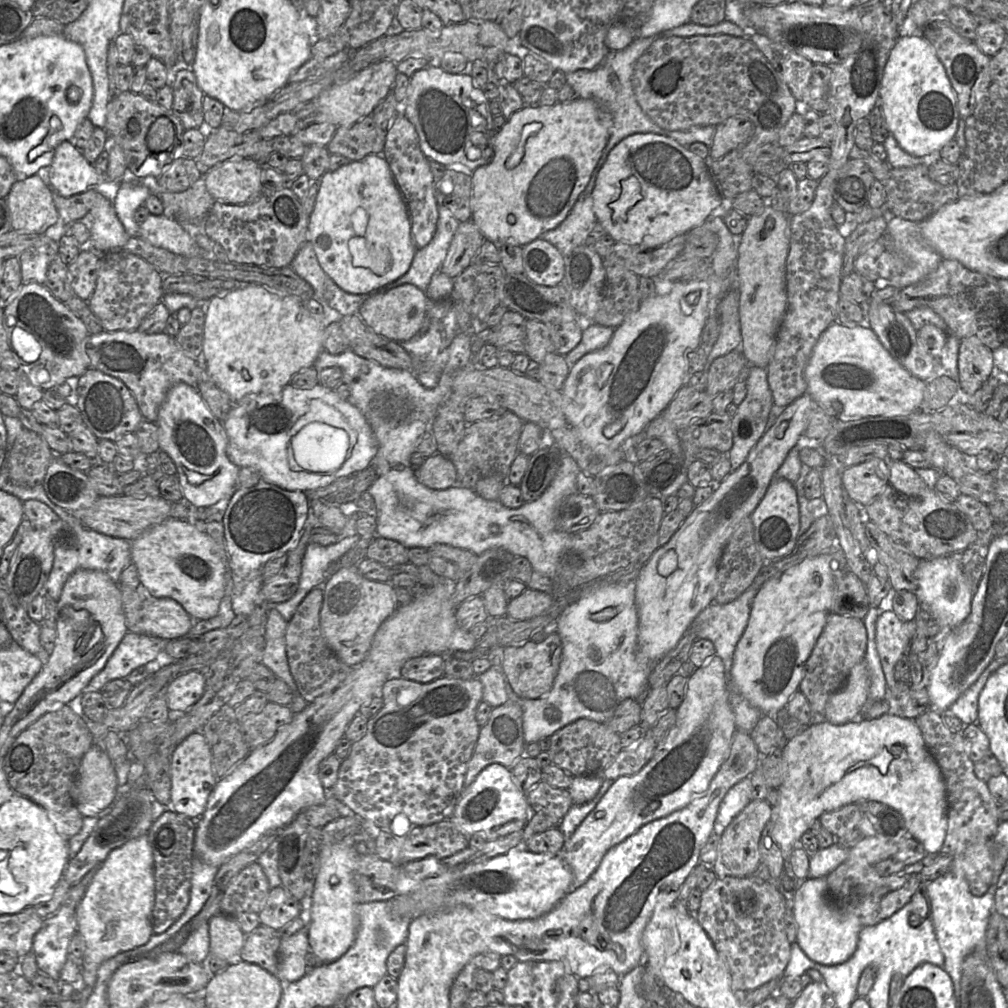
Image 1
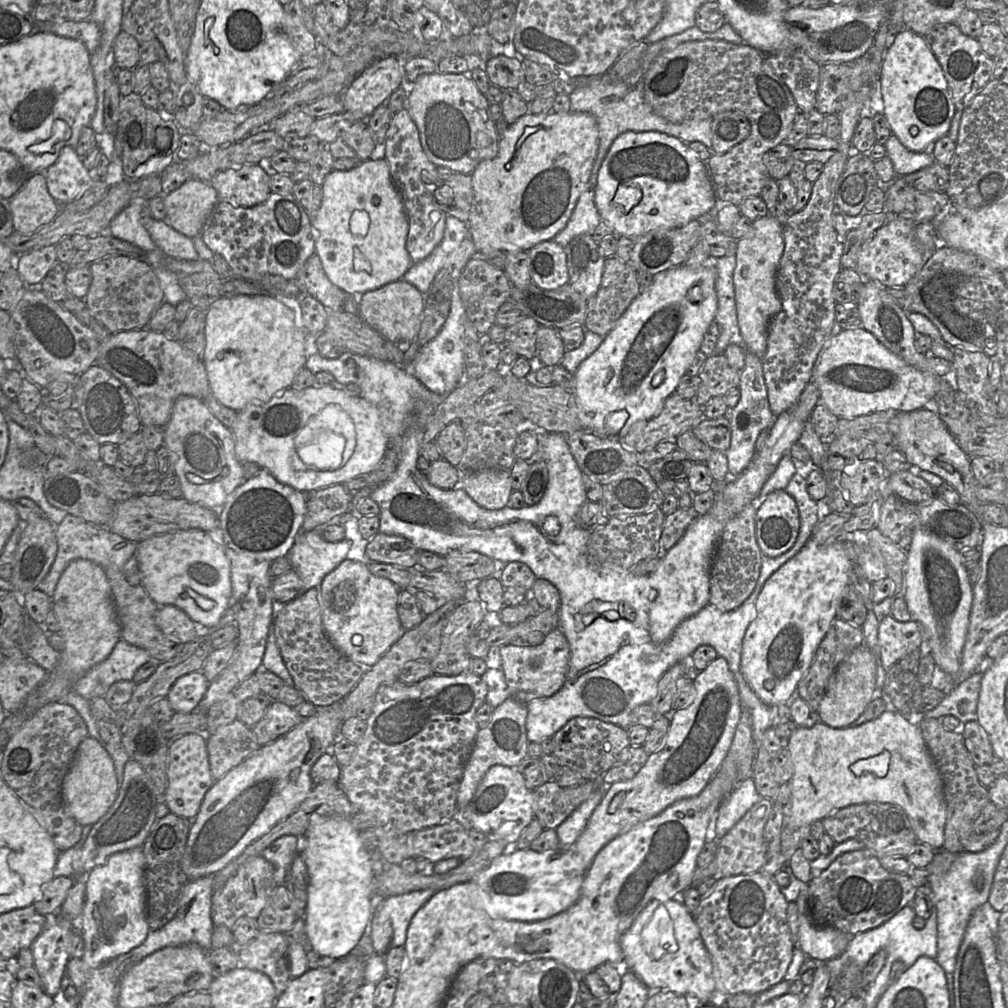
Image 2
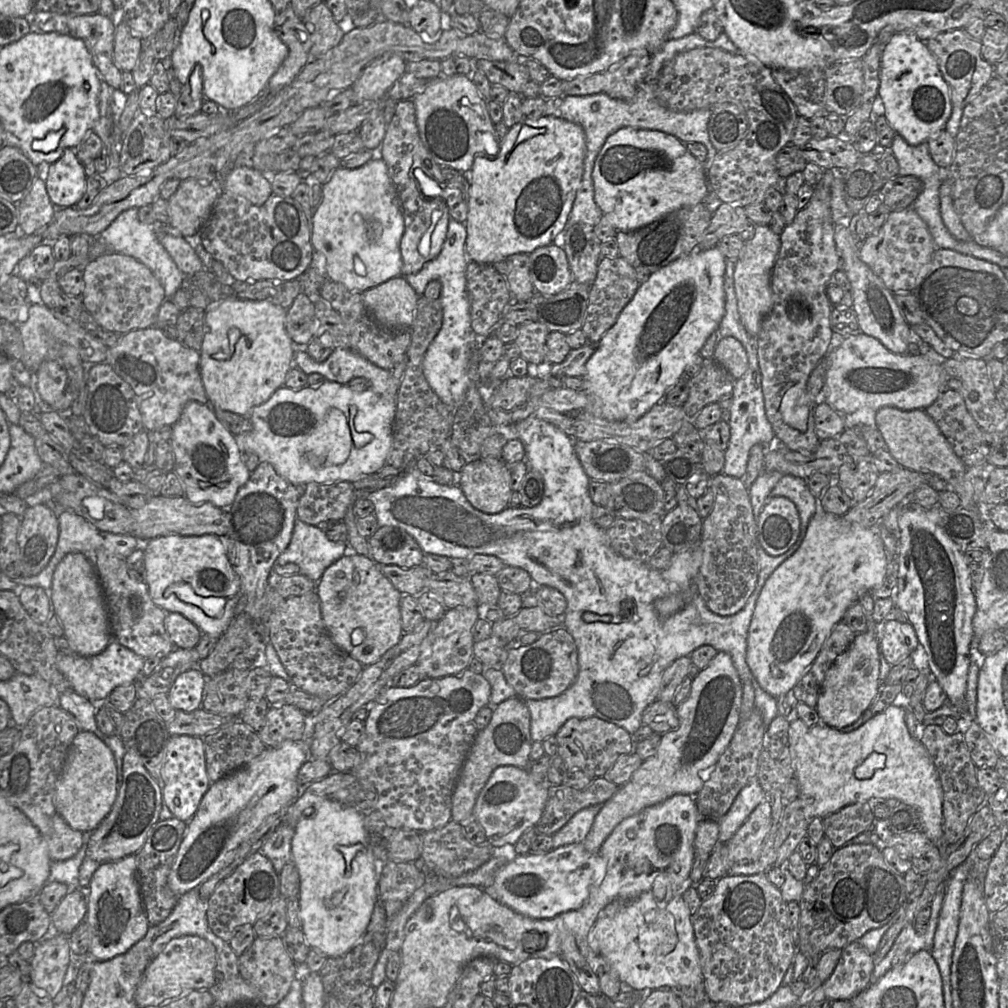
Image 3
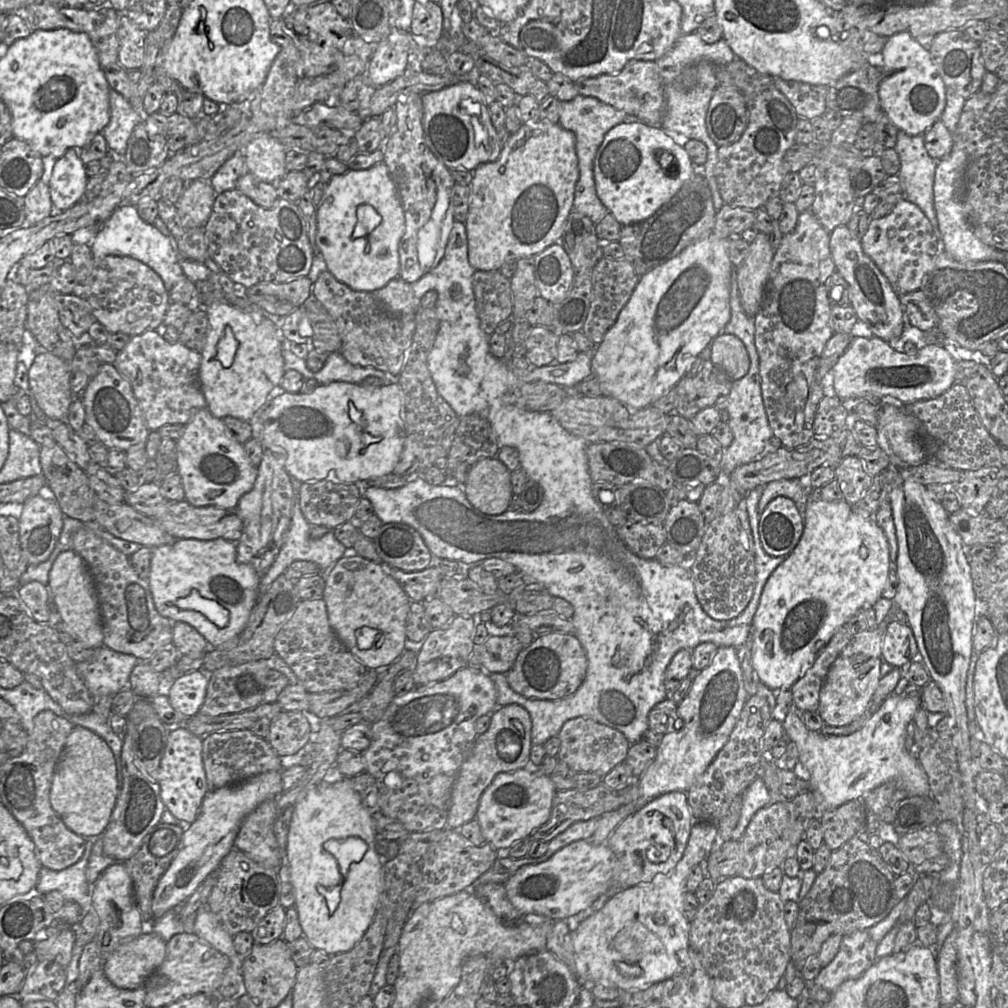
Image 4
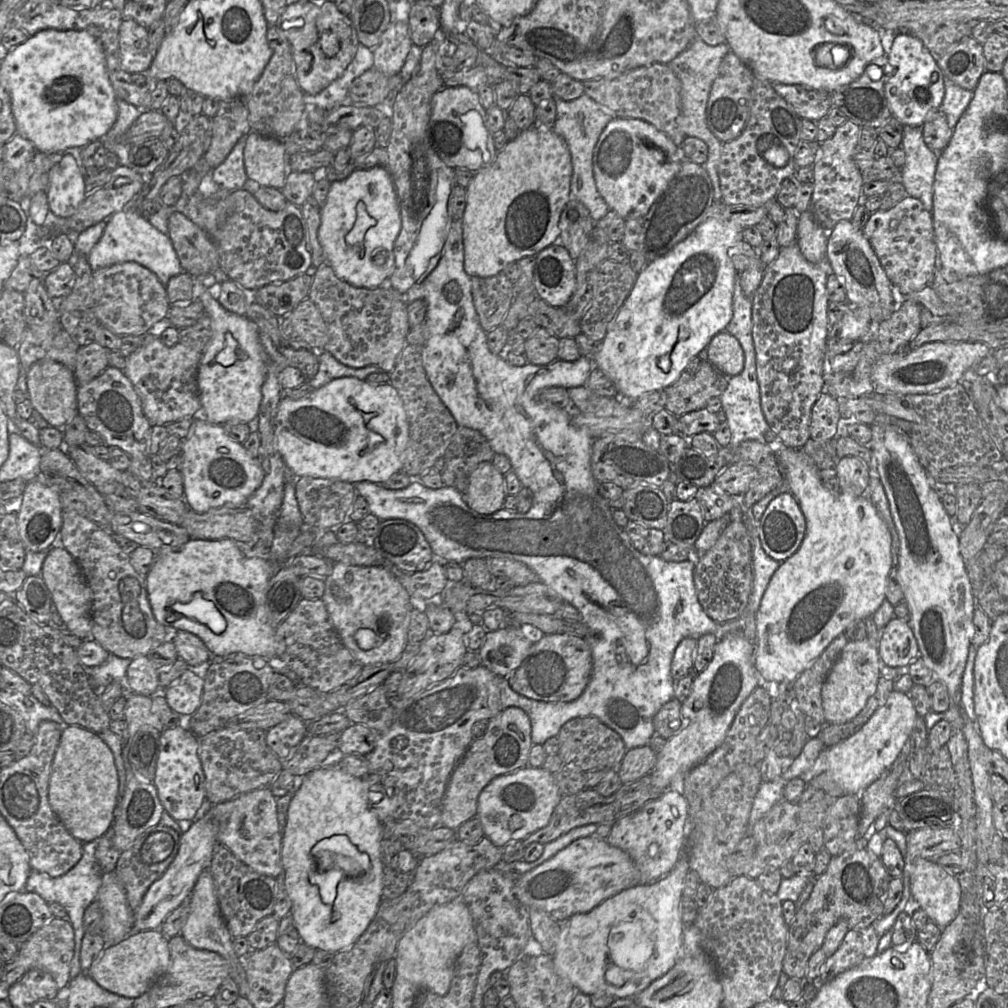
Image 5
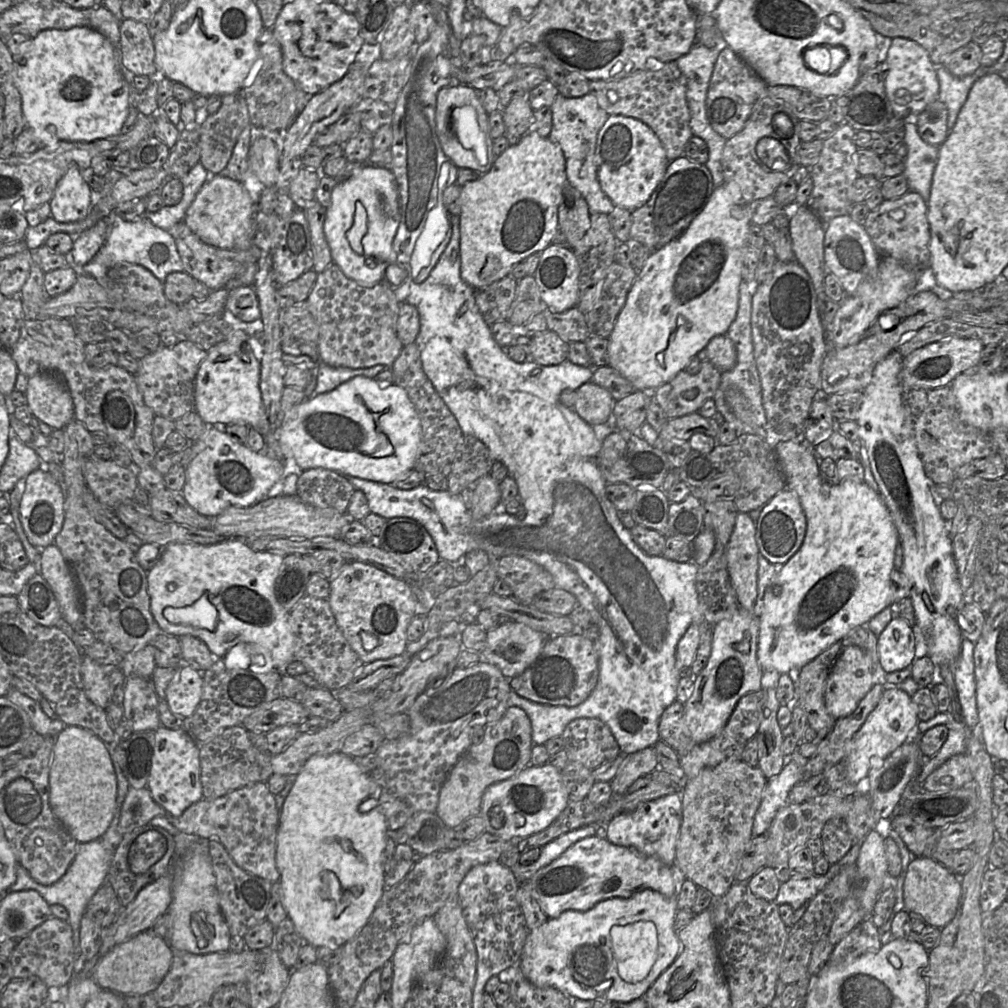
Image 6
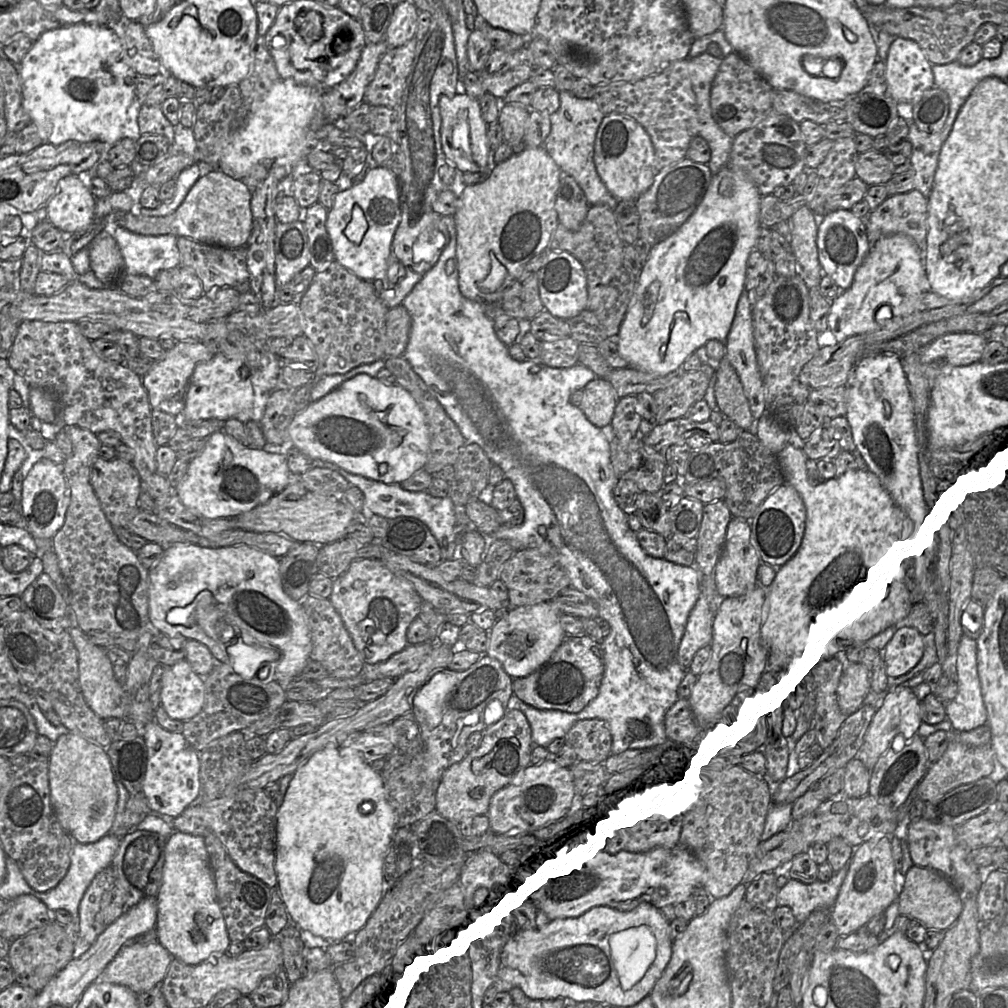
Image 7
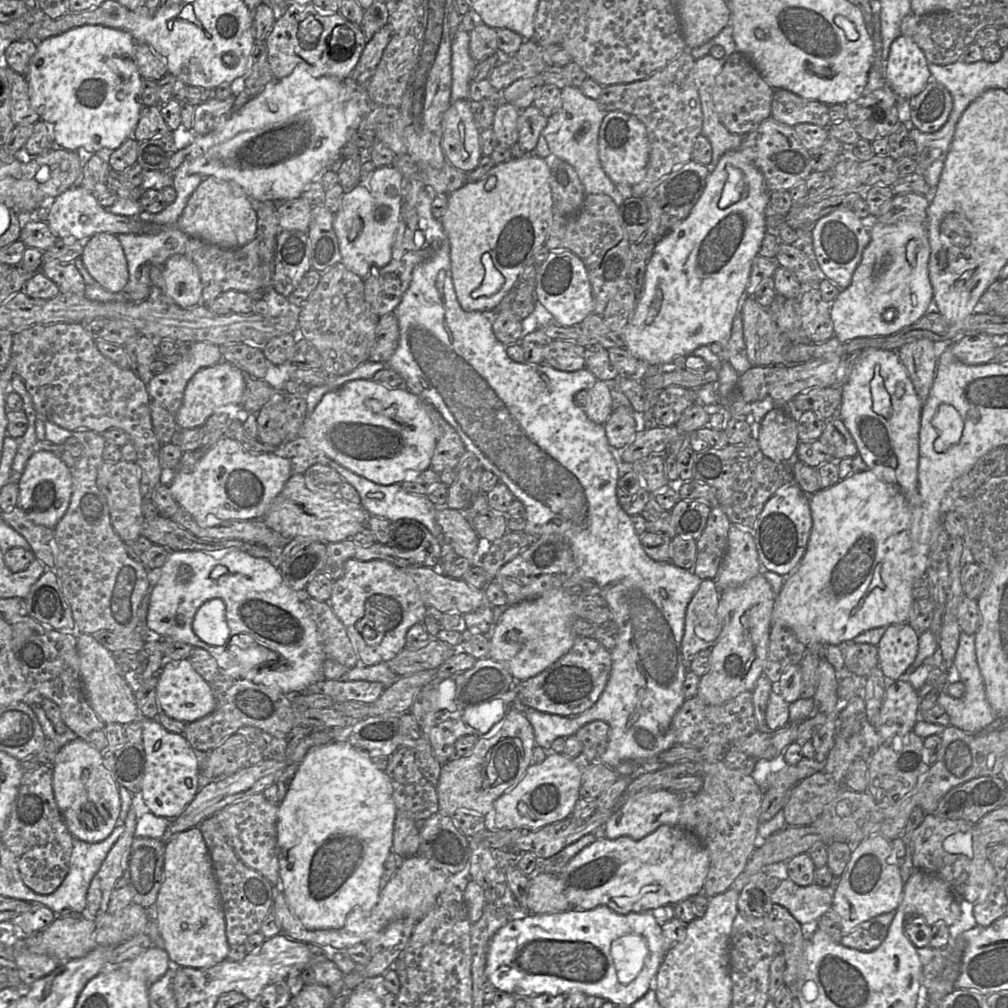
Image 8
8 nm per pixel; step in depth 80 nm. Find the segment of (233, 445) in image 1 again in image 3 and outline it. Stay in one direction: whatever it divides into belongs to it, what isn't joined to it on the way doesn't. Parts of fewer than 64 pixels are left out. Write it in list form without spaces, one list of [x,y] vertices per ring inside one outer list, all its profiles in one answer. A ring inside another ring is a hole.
[[[326,380],[317,388],[304,387],[300,390],[292,390],[285,386],[276,390],[265,403],[253,408],[248,415],[248,420],[252,424],[252,431],[238,435],[235,437],[239,448],[242,450],[250,450],[254,452],[261,462],[268,462],[275,471],[294,486],[305,486],[308,483],[328,483],[328,482],[356,482],[366,476],[376,474],[384,465],[386,457],[390,451],[392,444],[393,424],[396,415],[397,397],[394,394],[384,393],[379,395],[371,389],[362,392],[352,390],[347,384],[340,384],[335,381]],[[350,407],[357,407],[357,414],[354,420],[350,416]]]

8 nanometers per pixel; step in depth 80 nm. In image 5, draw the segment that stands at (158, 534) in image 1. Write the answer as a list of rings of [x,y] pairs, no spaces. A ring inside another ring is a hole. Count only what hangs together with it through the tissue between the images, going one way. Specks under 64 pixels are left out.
[[[228,538],[219,540],[190,539],[177,548],[161,549],[155,551],[156,561],[146,576],[146,587],[152,612],[156,620],[164,626],[170,626],[177,630],[185,630],[198,636],[207,646],[213,656],[227,657],[230,654],[243,653],[248,657],[259,656],[267,663],[274,657],[280,657],[280,641],[274,628],[269,622],[268,591],[270,580],[276,572],[279,564],[269,558],[247,557],[243,554],[236,541]]]

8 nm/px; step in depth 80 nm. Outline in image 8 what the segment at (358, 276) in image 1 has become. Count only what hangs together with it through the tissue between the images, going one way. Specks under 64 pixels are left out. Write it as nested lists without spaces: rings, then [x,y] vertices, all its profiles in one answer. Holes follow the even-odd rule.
[[[379,167],[370,178],[342,196],[341,205],[334,214],[333,230],[338,239],[341,263],[362,279],[391,261],[392,244],[400,222],[403,187],[404,177],[396,168]],[[355,218],[362,220],[363,228],[354,240],[350,240],[348,233]]]

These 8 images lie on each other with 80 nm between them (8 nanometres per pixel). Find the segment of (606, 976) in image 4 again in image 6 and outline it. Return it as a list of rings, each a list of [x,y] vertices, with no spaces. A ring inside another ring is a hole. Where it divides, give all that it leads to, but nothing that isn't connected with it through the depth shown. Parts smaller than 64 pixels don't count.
[[[644,889],[629,898],[603,900],[585,912],[566,911],[529,931],[518,967],[533,985],[554,987],[571,999],[627,1003],[643,998],[680,953],[680,941],[674,928],[677,911],[676,895],[665,897],[651,889]]]

